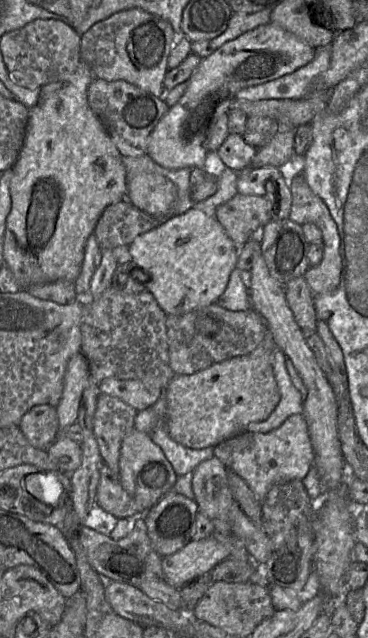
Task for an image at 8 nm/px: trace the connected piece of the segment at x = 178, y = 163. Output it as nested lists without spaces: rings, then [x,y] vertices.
[[[271,22],[224,43],[202,59],[182,97],[155,126],[148,138],[147,154],[162,167],[202,168],[219,180],[228,167],[216,151],[207,149],[207,139],[220,117],[228,114],[238,92],[289,74],[309,63],[314,55],[313,47]]]

